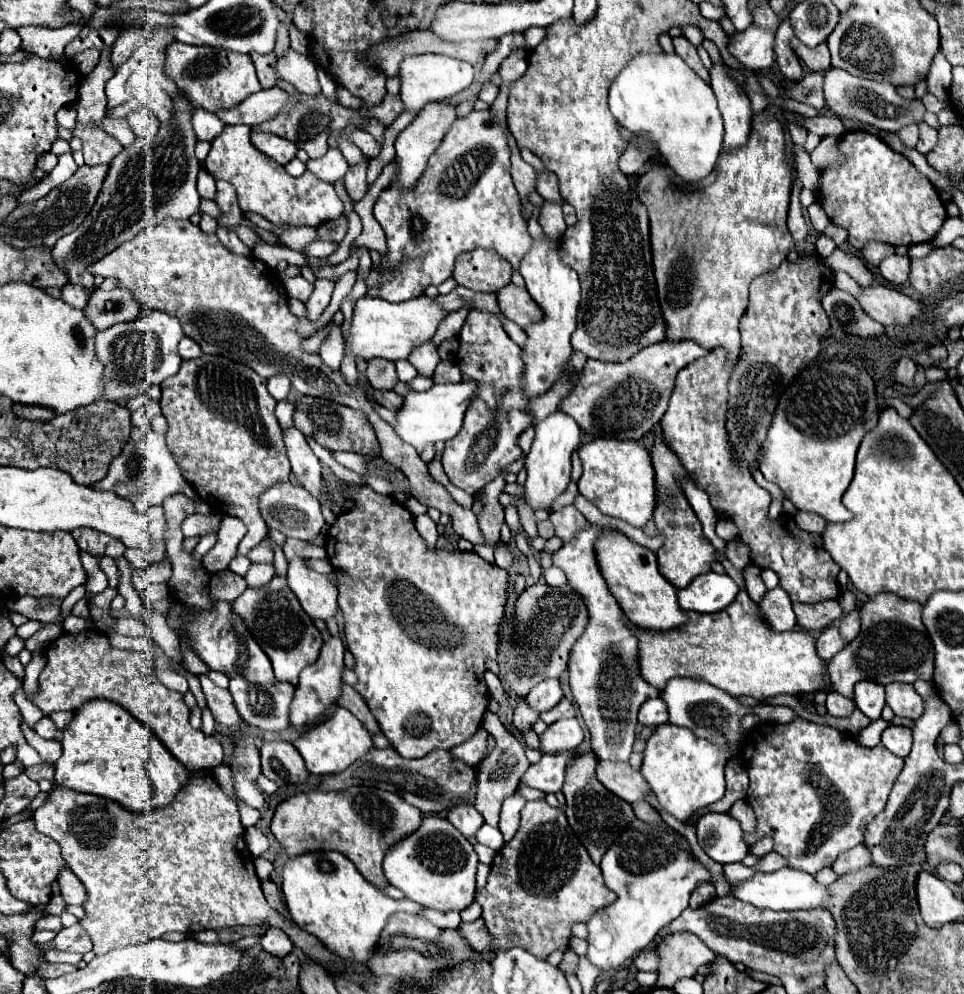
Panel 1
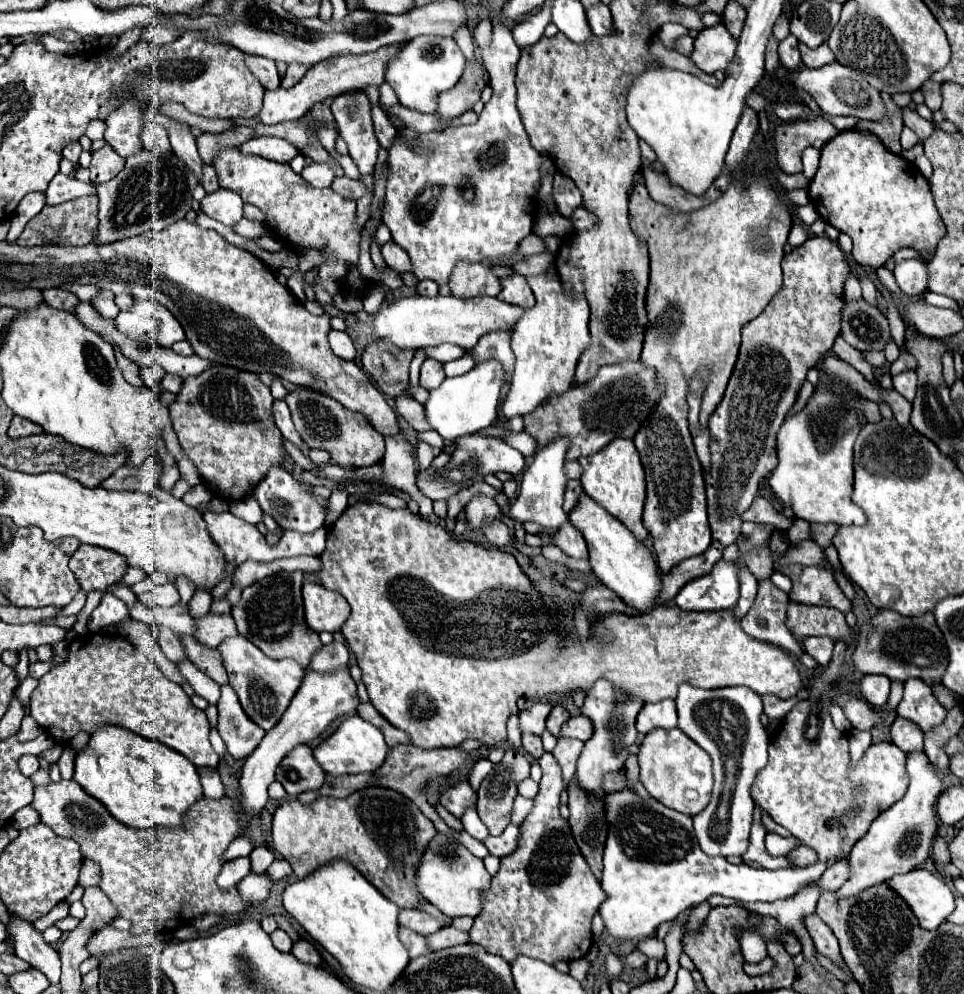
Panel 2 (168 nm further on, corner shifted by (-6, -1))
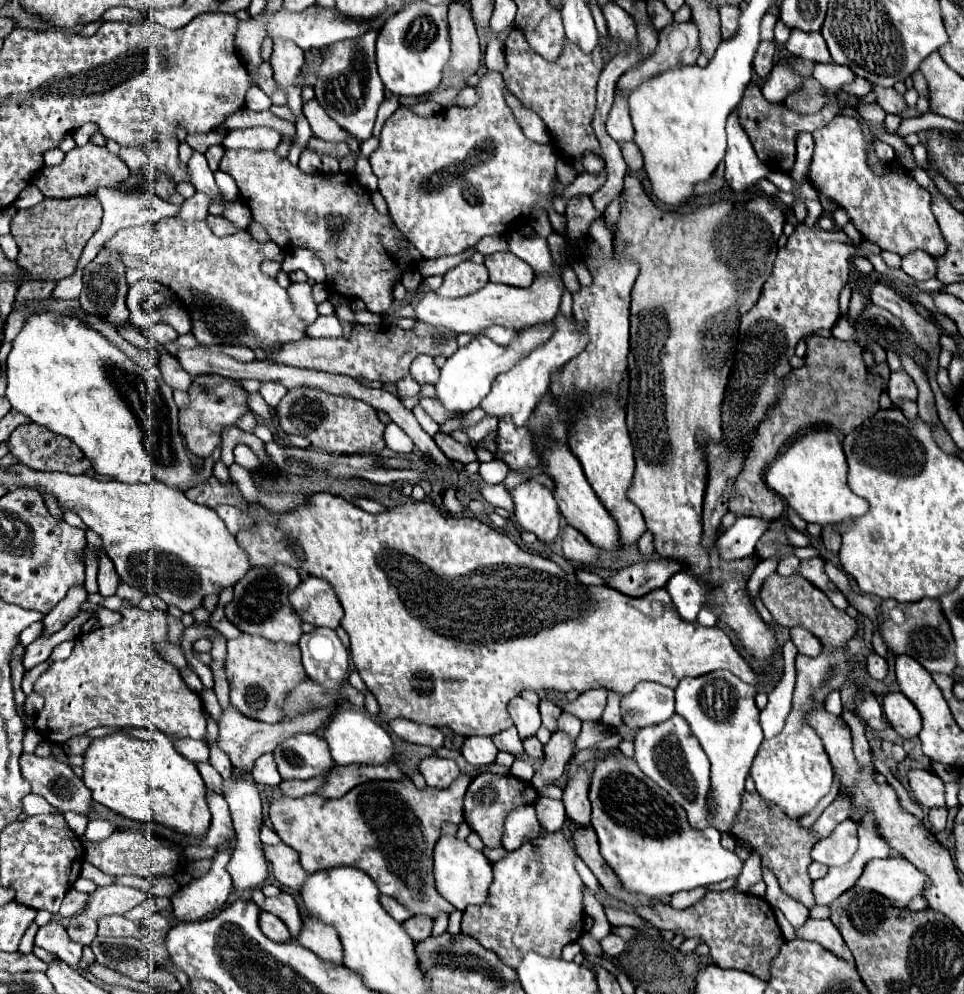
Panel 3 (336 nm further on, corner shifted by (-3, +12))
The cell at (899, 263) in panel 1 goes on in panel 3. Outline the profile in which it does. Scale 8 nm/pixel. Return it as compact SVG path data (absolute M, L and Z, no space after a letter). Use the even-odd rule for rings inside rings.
M912 251L912 253L902 257L902 271L906 271L912 279L926 281L926 279L936 275L934 273L936 271L934 257L924 253L924 251Z

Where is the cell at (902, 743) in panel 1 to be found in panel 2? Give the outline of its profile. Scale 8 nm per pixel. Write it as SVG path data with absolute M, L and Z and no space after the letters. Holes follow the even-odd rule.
M897 716L891 724L891 742L907 754L919 752L923 750L923 732L915 722Z

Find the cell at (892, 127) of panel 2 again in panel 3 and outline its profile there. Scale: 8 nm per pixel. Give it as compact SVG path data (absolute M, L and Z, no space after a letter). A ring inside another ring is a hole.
M856 77L854 83L850 83L850 85L844 87L844 91L850 93L850 95L856 95L856 97L864 97L864 95L870 93L870 87L872 87L872 85L870 85L868 81L864 81L862 77Z

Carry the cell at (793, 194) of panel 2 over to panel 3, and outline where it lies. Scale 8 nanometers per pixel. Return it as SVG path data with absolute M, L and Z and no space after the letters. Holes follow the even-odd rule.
M736 111L728 117L726 133L728 133L728 149L724 157L726 181L734 191L746 191L756 181L766 179L772 173L772 169L758 159L746 131L740 125L740 117Z

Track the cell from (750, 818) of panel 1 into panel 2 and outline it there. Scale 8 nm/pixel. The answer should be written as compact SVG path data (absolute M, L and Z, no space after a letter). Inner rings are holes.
M757 808L753 814L753 828L751 828L751 838L749 838L749 848L747 854L743 856L743 862L759 862L767 870L779 870L779 868L799 868L789 858L773 858L765 850L765 836L767 830L761 824L761 812Z

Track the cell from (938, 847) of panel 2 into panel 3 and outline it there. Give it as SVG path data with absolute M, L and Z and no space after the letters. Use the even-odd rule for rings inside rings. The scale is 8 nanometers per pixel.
M932 809L928 813L928 825L934 833L940 833L946 829L946 815L948 815L946 809Z

